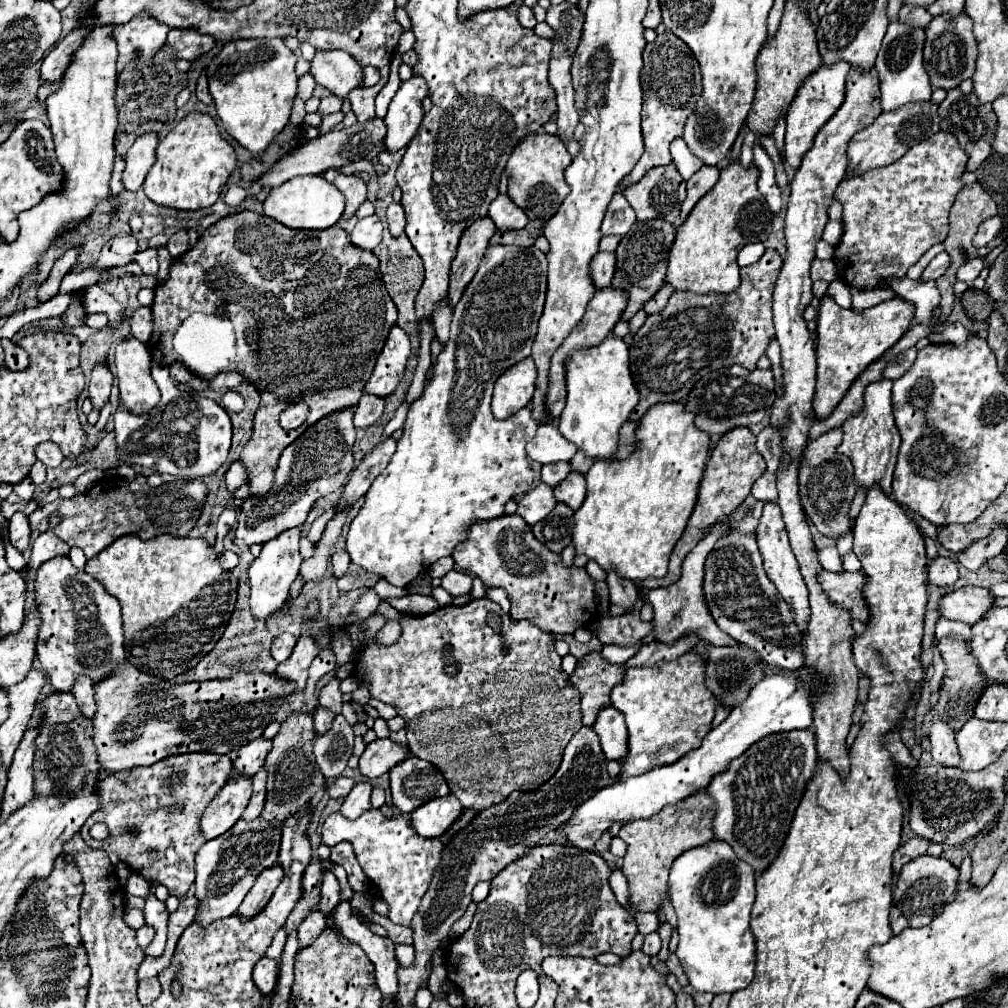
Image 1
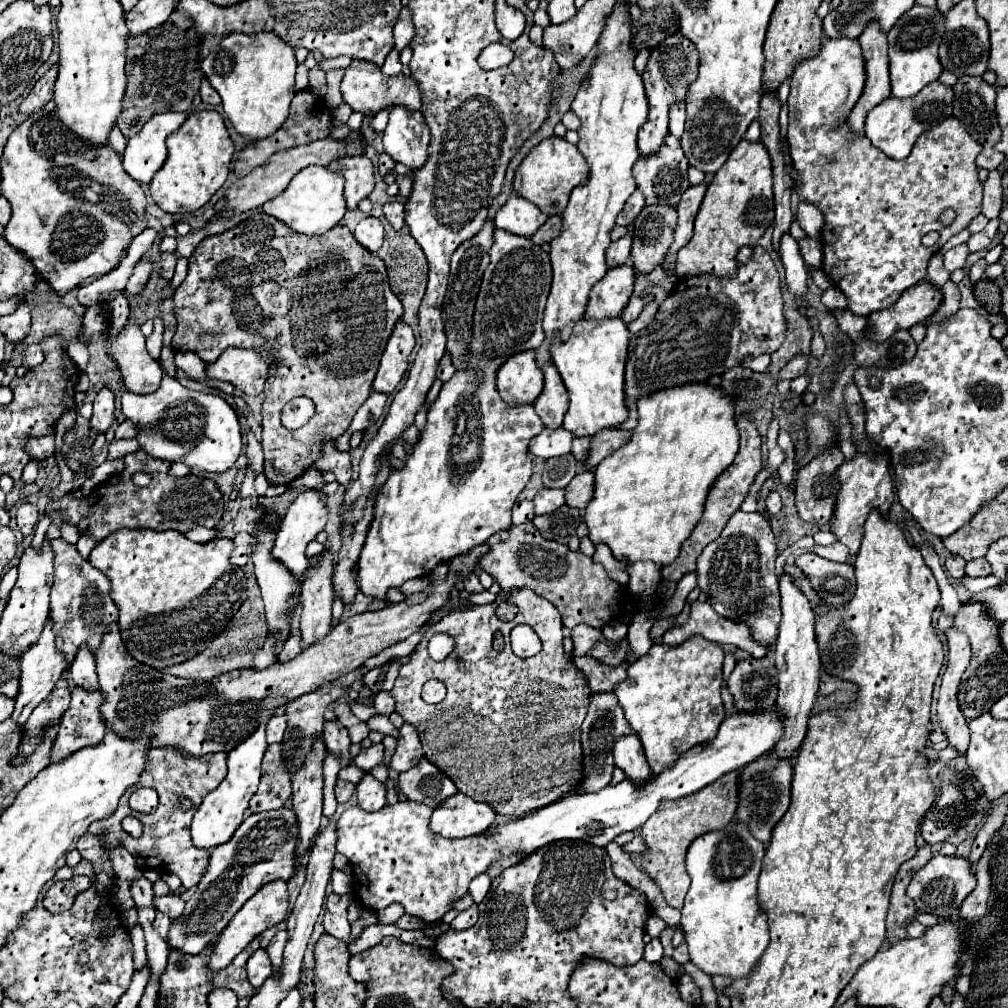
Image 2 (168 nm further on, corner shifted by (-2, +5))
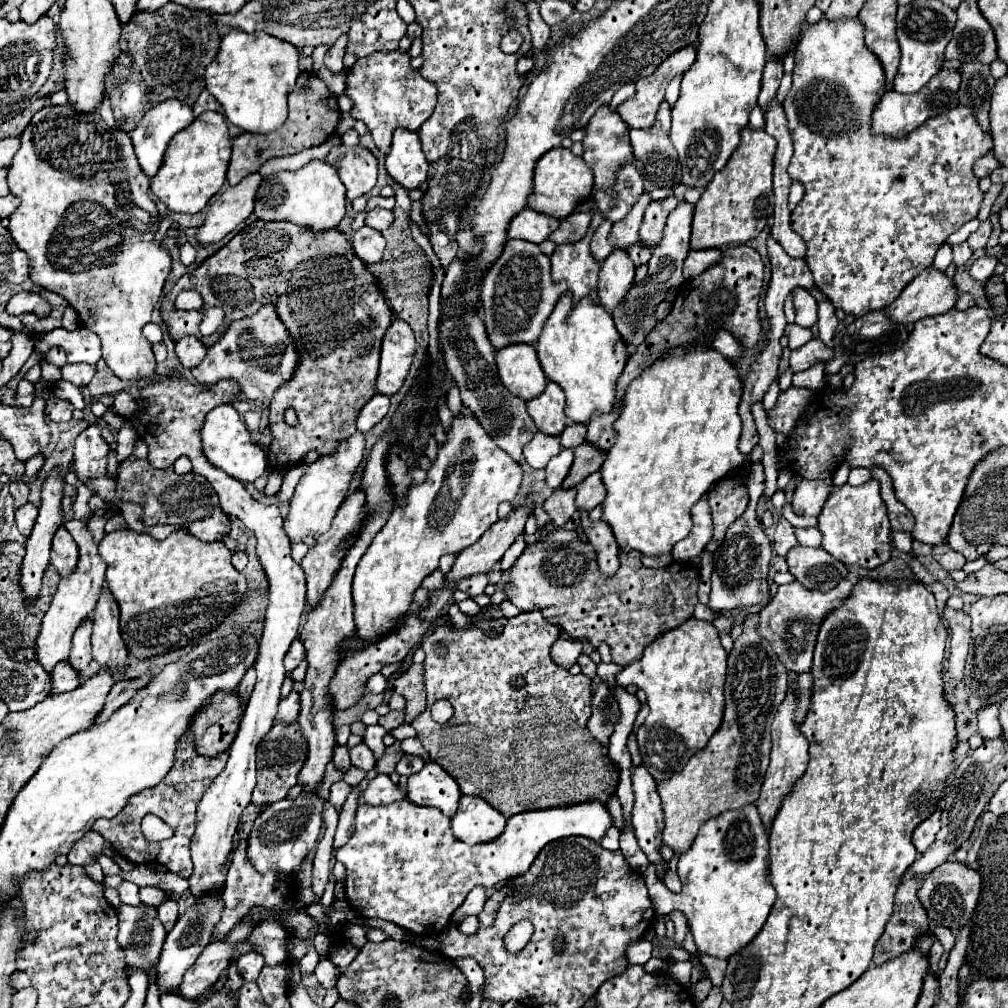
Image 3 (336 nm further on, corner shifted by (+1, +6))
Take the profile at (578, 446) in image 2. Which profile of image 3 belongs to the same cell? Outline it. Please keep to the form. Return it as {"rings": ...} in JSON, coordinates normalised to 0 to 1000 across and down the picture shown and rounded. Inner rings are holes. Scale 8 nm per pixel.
{"rings":[[[568,420],[568,422],[561,424],[555,434],[557,434],[559,443],[570,445],[572,441],[576,441],[580,438],[580,422],[578,420]]]}

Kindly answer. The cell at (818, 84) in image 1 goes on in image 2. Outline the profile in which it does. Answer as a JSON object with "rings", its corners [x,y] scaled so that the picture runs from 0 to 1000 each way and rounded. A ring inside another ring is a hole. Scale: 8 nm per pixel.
{"rings":[[[817,38],[812,54],[796,60],[784,77],[784,121],[780,133],[786,165],[792,171],[792,196],[812,204],[817,212],[817,224],[813,230],[817,250],[815,268],[839,294],[839,306],[851,313],[863,313],[869,308],[885,304],[899,286],[917,278],[923,256],[940,236],[954,230],[964,216],[974,210],[974,181],[970,179],[970,167],[966,163],[974,145],[960,133],[954,121],[950,117],[938,117],[935,123],[923,127],[923,131],[917,131],[897,159],[883,159],[867,147],[859,135],[849,139],[849,133],[839,121],[851,95],[855,95],[857,81],[859,67],[855,65],[855,48],[851,46],[851,40]],[[938,206],[944,206],[950,212],[940,226],[931,220],[933,210]],[[923,228],[929,228],[933,238],[929,244],[917,246],[913,238]]]}

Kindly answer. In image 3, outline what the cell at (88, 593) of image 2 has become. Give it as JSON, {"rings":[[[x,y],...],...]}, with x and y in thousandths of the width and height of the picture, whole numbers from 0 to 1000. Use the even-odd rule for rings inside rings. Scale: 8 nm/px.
{"rings":[[[59,523],[57,529],[55,529],[55,533],[53,533],[51,561],[64,574],[64,572],[68,572],[76,564],[76,559],[78,559],[76,541],[74,541],[70,529],[64,523]]]}

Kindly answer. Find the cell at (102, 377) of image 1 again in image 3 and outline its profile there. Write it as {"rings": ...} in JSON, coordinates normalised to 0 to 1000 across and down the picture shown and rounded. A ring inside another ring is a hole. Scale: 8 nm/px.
{"rings":[[[90,420],[74,438],[74,467],[80,477],[104,471],[108,441],[100,434],[100,422]]]}

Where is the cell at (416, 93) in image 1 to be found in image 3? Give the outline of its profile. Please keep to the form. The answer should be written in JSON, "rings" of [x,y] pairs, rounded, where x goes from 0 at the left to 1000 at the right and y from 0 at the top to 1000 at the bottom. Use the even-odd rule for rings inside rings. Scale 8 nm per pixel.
{"rings":[[[392,128],[388,148],[382,154],[382,166],[386,174],[402,188],[414,188],[424,178],[424,158],[418,150],[418,138],[414,130]]]}

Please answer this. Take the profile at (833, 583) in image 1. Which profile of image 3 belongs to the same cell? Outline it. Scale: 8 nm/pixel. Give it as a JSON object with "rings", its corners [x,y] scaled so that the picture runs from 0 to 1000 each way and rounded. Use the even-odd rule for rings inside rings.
{"rings":[[[791,541],[779,555],[783,568],[787,568],[799,584],[807,586],[822,586],[832,580],[832,576],[836,576],[842,568],[834,557],[830,557],[814,543]]]}

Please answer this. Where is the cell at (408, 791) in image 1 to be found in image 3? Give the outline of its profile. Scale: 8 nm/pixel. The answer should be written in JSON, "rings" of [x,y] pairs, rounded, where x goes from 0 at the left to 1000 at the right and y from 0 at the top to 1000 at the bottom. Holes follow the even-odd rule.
{"rings":[[[426,755],[420,763],[404,773],[404,793],[414,799],[428,799],[438,803],[443,811],[451,807],[457,785],[451,773],[434,757]]]}

